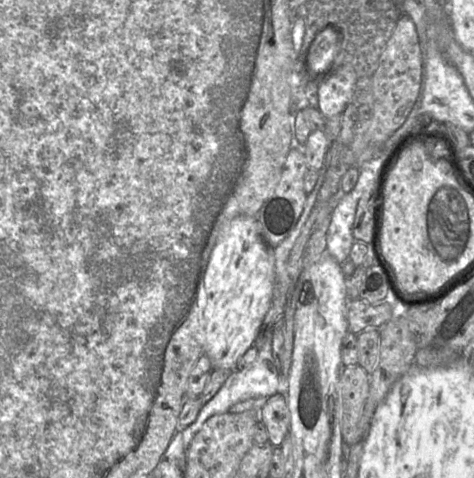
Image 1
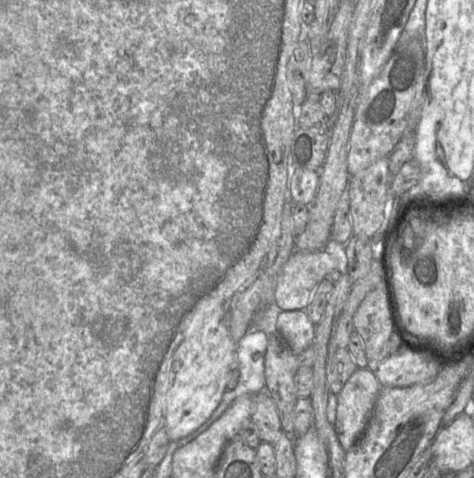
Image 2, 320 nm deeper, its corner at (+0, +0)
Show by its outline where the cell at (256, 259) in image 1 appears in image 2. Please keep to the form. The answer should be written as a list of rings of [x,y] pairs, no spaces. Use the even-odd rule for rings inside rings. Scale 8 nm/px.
[[[201,297],[192,311],[192,322],[176,349],[171,367],[171,383],[164,428],[171,441],[179,441],[198,429],[219,406],[227,389],[228,373],[238,368],[237,342],[226,325],[227,308],[219,297]]]

